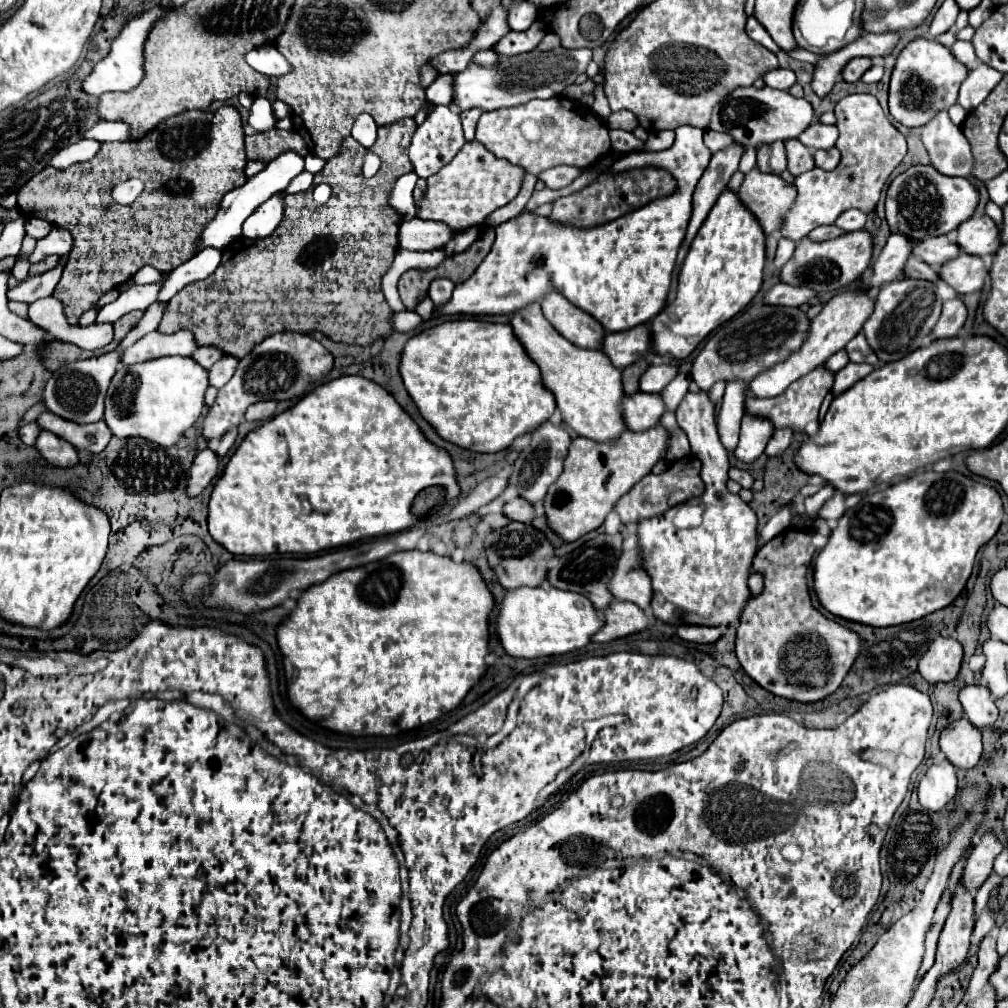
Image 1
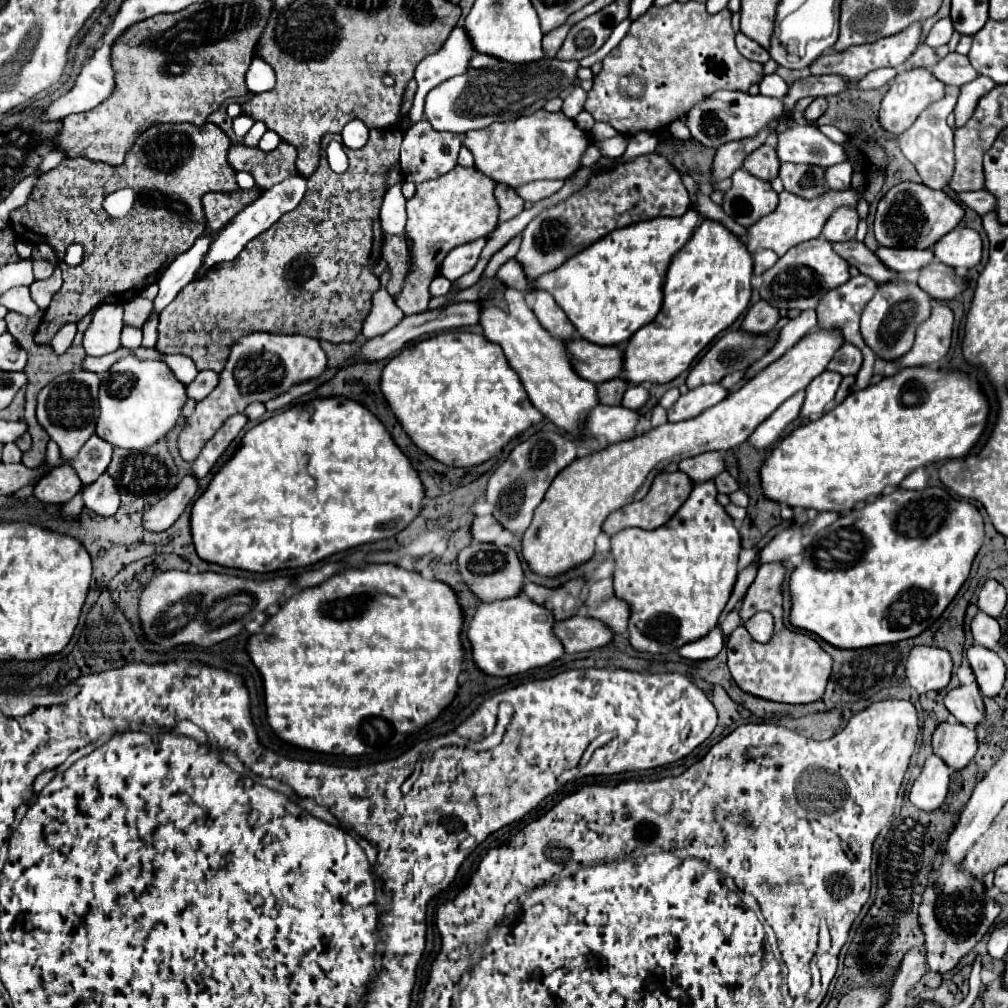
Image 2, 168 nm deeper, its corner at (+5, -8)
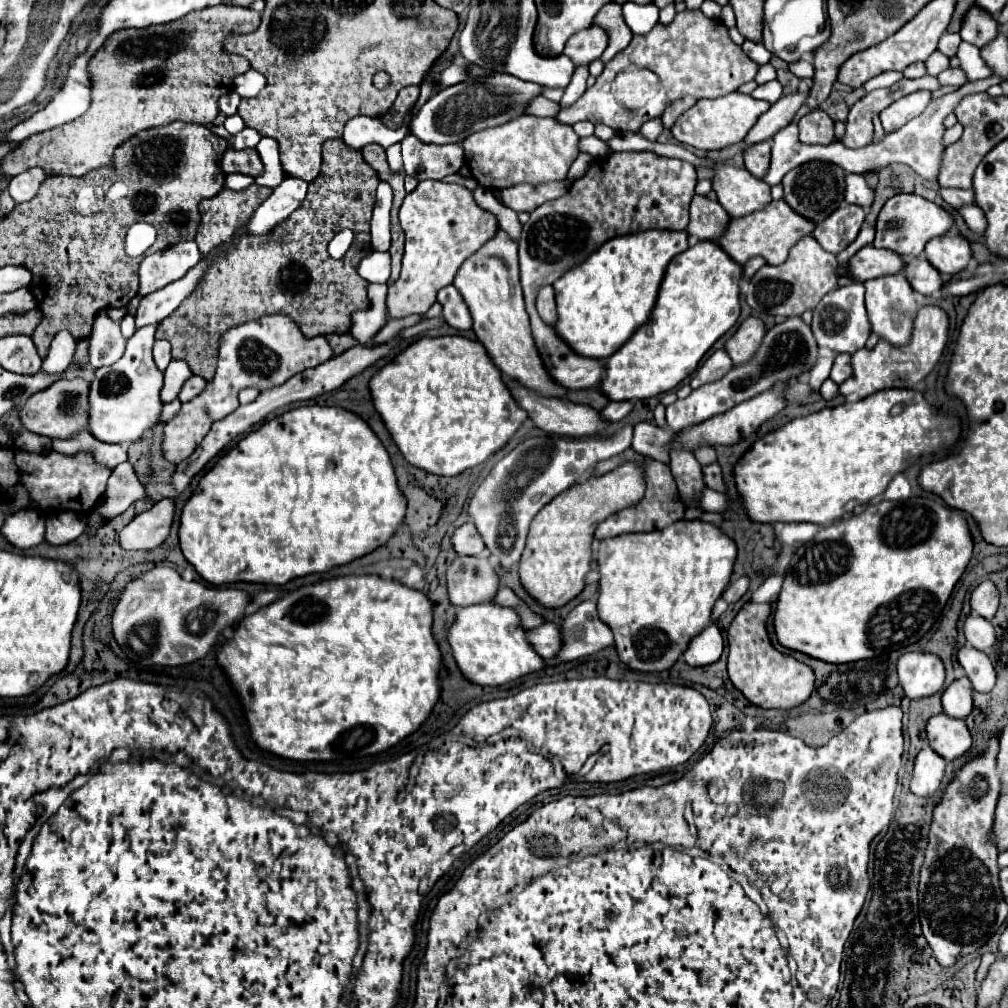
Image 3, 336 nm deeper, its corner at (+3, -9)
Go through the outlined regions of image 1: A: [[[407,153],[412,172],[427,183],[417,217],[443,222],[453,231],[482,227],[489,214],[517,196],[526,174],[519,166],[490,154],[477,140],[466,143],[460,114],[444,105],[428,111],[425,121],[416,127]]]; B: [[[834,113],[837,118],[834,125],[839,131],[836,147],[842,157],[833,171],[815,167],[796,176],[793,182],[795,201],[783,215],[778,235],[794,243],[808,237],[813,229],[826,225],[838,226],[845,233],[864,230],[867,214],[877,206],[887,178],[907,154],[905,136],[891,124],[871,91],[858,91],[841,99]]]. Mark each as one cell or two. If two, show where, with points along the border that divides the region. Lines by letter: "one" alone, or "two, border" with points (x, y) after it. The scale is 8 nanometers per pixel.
A: two, border (466, 143), (450, 161), (425, 178)
B: two, border (866, 214), (860, 209), (849, 208), (836, 218), (834, 224)

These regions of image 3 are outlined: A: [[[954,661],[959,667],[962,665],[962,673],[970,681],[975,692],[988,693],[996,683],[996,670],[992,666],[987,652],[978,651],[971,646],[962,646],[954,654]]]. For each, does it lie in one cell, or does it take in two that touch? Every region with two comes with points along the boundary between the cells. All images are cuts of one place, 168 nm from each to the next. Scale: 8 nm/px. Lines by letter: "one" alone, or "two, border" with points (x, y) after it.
A: one

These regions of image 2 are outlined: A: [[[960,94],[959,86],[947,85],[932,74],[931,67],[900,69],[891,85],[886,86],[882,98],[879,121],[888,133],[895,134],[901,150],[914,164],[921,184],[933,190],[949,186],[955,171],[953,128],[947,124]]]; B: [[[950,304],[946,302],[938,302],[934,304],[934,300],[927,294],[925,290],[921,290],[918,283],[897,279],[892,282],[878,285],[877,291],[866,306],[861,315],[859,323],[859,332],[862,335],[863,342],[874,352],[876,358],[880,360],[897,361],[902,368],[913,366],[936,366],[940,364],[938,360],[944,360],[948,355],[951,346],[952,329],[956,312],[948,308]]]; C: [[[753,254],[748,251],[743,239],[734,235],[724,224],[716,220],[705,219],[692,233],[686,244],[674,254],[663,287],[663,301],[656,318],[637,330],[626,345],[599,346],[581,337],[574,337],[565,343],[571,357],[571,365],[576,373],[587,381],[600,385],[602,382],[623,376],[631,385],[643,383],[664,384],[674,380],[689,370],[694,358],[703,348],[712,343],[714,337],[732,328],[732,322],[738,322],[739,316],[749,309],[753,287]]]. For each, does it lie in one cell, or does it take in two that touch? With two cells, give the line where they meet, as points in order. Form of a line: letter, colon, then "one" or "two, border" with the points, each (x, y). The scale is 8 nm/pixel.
A: two, border (947, 85), (945, 94), (934, 101), (897, 137)
B: two, border (934, 304), (930, 314), (915, 329), (911, 348), (897, 361)
C: two, border (623, 346), (623, 361), (623, 375)

